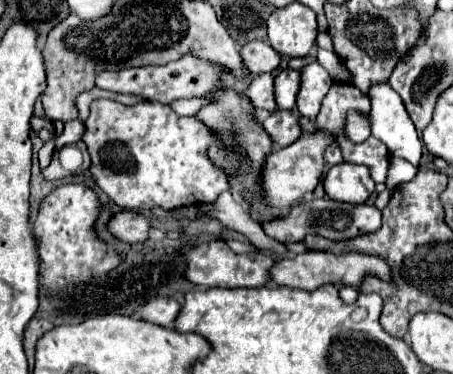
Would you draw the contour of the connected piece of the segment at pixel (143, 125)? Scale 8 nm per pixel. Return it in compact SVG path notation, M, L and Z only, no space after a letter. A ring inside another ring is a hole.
M93 100L91 114L85 120L83 142L87 144L87 152L91 156L91 174L97 186L121 208L129 210L175 210L179 206L215 202L215 198L229 190L227 176L221 168L217 168L209 156L207 148L213 144L211 130L195 120L193 116L179 118L169 106L157 102L139 102L133 106L125 106L113 100Z

